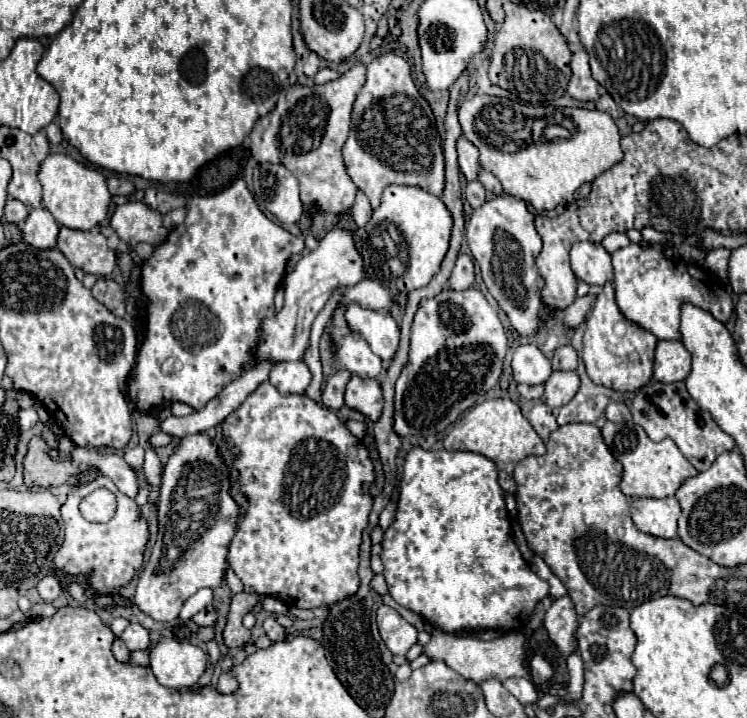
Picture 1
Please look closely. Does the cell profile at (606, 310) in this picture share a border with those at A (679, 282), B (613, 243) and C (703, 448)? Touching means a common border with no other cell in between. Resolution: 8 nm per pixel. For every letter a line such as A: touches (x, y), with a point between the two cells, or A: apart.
A: touches (628, 318)
B: apart
C: touches (643, 386)

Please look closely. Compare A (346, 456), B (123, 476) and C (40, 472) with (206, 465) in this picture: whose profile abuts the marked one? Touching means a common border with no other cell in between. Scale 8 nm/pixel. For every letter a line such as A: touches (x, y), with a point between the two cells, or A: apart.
A: touches (228, 549)
B: apart
C: apart

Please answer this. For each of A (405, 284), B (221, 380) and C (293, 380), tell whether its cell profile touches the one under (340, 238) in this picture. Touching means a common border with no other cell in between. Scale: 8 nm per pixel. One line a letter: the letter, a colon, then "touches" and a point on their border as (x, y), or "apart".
A: touches (363, 262)
B: touches (260, 335)
C: touches (290, 360)

